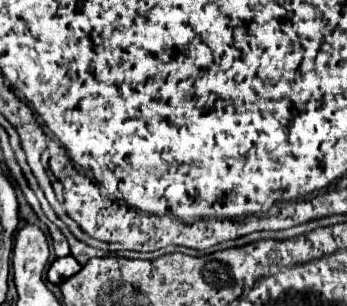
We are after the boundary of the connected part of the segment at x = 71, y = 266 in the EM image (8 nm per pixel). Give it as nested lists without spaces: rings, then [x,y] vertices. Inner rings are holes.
[[[65,256],[65,258],[57,258],[51,262],[49,270],[47,270],[47,280],[53,284],[61,284],[65,278],[77,274],[81,270],[79,262],[73,256]]]

